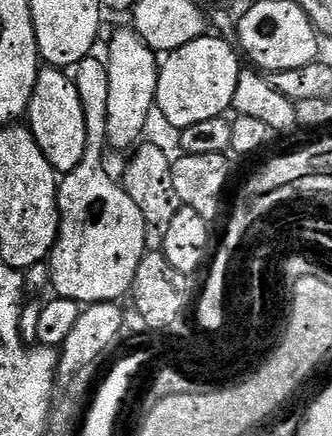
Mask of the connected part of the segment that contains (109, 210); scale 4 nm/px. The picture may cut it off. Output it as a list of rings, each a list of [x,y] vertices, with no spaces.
[[[91,55],[84,58],[74,69],[74,78],[82,100],[83,113],[86,116],[87,145],[78,169],[67,172],[59,180],[60,196],[60,232],[56,238],[56,248],[50,256],[51,290],[59,298],[72,299],[81,305],[94,303],[116,303],[132,290],[132,282],[138,265],[146,252],[147,223],[142,210],[122,189],[119,182],[108,183],[112,177],[106,169],[104,153],[108,150],[108,115],[109,115],[109,71],[107,62]]]

